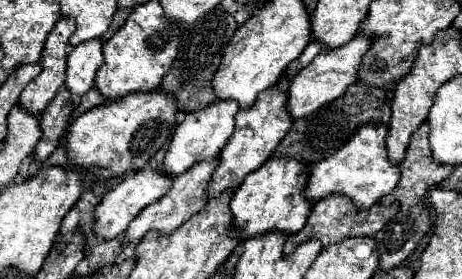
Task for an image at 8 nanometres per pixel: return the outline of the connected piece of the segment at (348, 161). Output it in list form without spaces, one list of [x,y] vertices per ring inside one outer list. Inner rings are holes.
[[[364,124],[348,144],[344,144],[338,152],[334,152],[326,160],[312,166],[310,180],[306,186],[306,198],[316,202],[330,194],[346,194],[354,200],[358,208],[370,208],[372,204],[380,202],[380,198],[390,194],[400,180],[400,166],[388,160],[386,136],[388,136],[386,124],[380,126]]]

